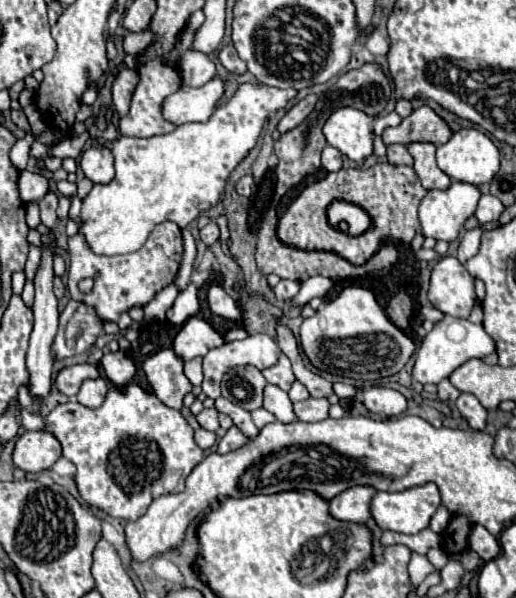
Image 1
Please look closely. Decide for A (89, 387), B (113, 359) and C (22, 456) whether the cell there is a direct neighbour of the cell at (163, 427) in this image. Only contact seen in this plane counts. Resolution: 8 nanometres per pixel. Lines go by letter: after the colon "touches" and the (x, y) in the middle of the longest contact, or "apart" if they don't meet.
A: touches (92, 408)
B: touches (121, 386)
C: touches (56, 438)

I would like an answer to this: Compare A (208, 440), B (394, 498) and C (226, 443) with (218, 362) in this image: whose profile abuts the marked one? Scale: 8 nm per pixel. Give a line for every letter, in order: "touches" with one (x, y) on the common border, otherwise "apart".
A: apart
B: apart
C: apart

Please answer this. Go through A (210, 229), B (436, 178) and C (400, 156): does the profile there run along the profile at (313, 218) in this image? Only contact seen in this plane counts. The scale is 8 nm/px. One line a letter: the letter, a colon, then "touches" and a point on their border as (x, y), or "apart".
A: apart
B: touches (419, 179)
C: touches (398, 164)

